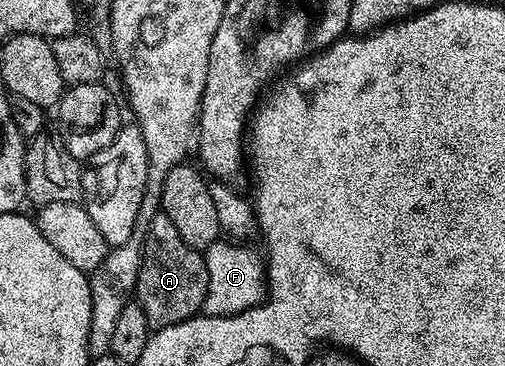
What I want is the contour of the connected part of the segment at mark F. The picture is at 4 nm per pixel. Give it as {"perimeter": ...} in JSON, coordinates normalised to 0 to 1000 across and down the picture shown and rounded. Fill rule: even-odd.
{"perimeter":[[[438,650],[400,689],[408,727],[412,730],[412,790],[404,817],[402,850],[414,863],[461,863],[473,852],[485,852],[497,842],[509,842],[521,831],[531,806],[531,749],[527,710],[521,697],[497,689],[491,672],[475,661],[453,661]]]}

